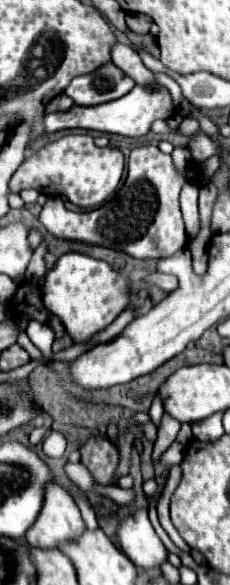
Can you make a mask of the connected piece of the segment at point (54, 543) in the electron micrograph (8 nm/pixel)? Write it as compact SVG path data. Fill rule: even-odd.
M53 486L53 490L49 490L49 498L45 498L41 518L37 518L37 522L27 530L25 538L33 548L51 550L59 548L63 542L81 538L83 532L85 522L73 496L61 486Z

